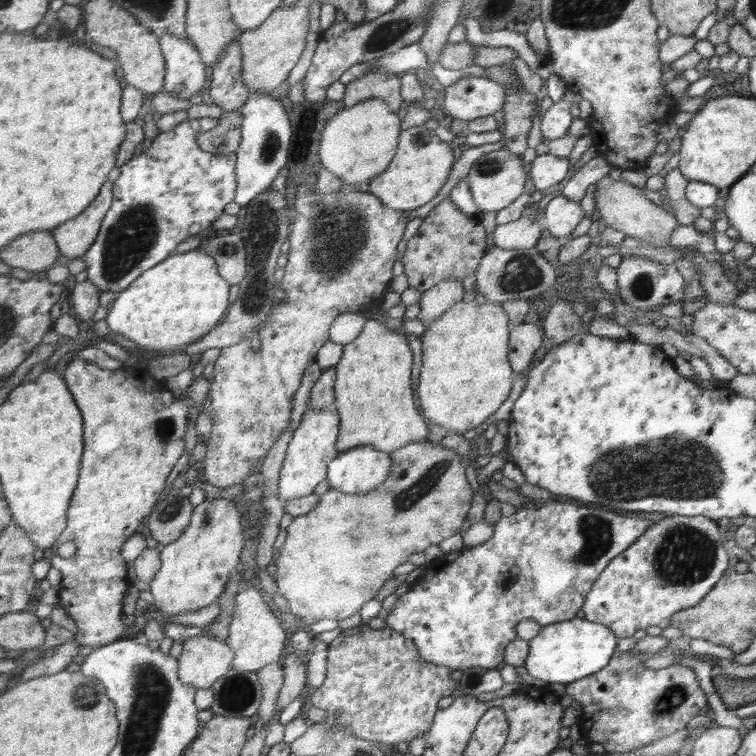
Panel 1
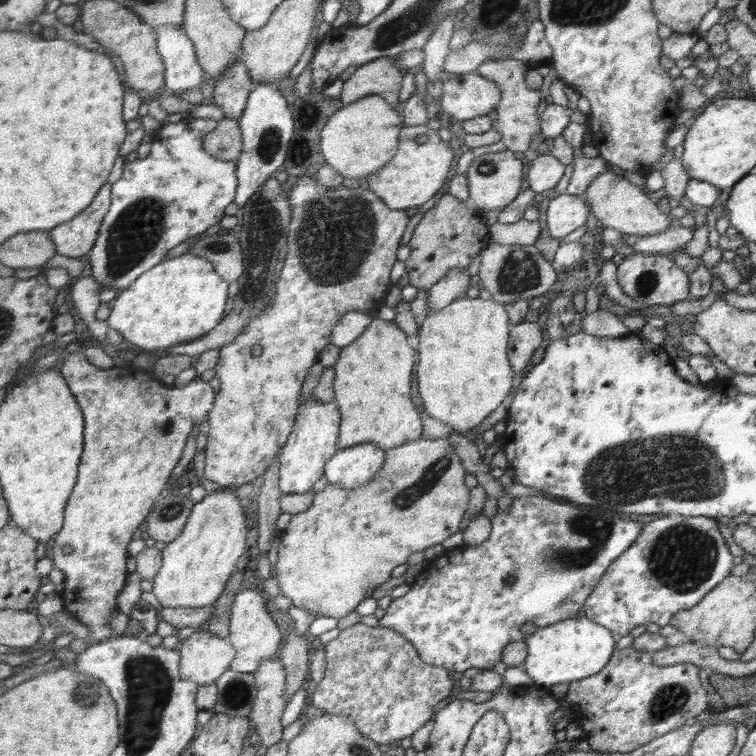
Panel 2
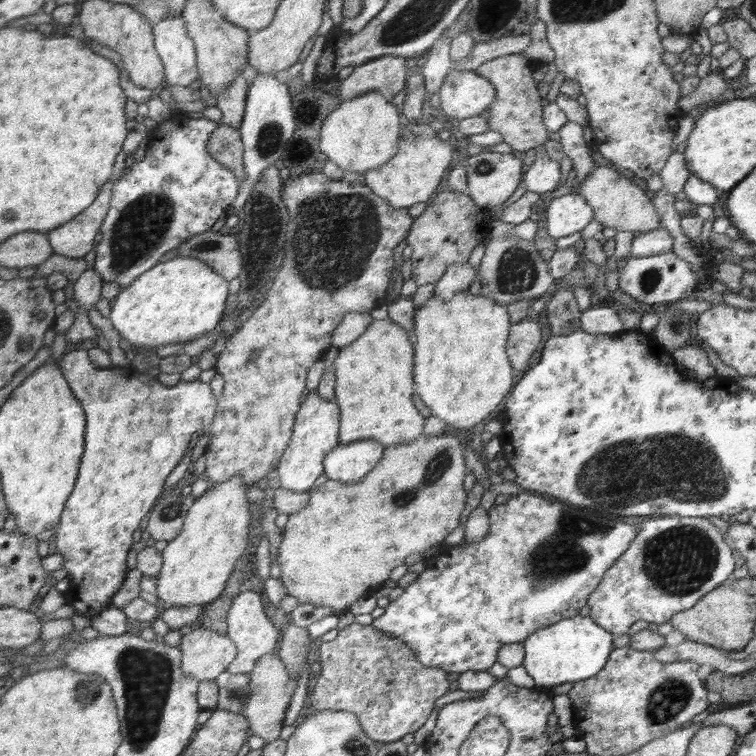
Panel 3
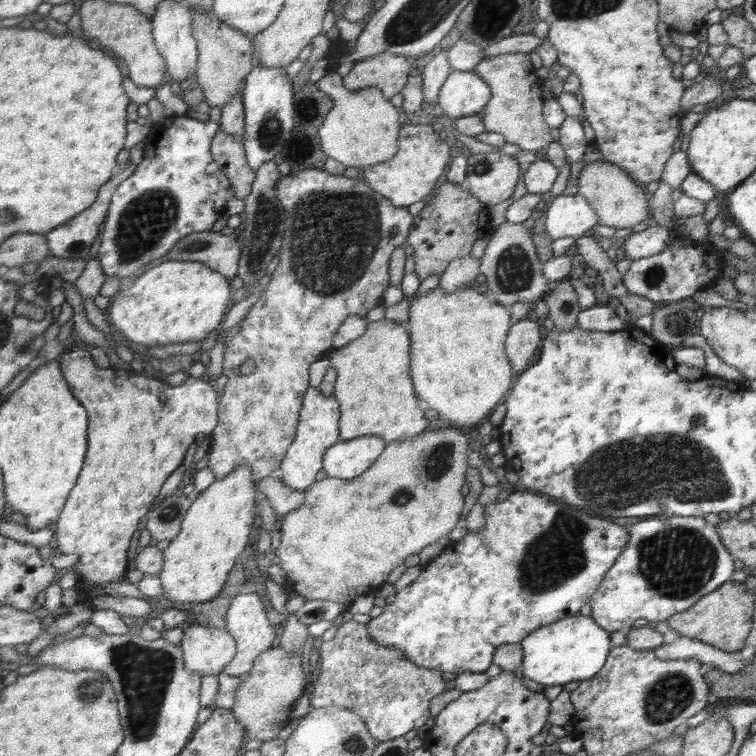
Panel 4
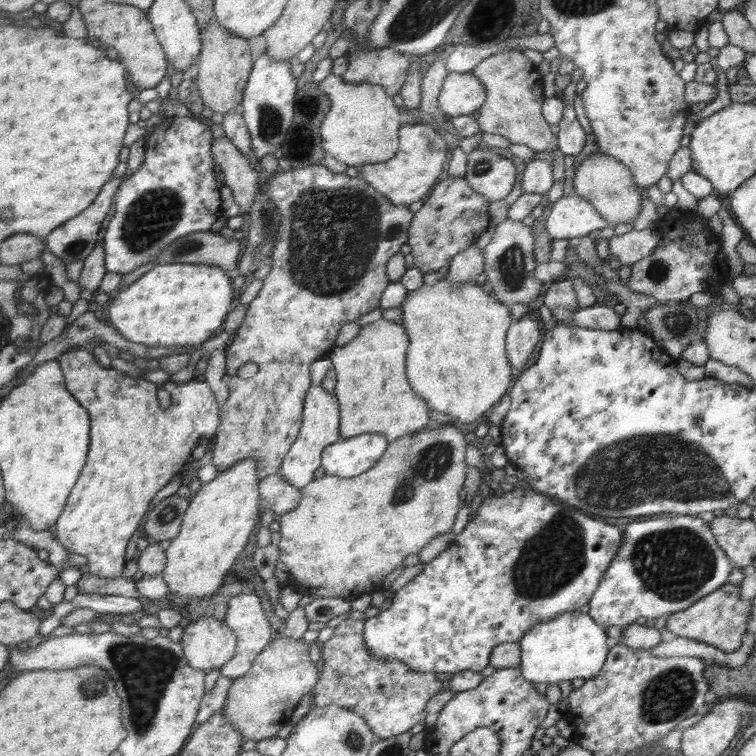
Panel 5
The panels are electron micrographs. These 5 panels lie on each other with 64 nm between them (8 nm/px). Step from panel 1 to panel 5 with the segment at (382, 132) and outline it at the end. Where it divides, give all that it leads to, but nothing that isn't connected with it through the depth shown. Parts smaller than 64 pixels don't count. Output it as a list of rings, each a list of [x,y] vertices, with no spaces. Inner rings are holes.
[[[330,73],[319,82],[319,87],[331,100],[331,107],[323,118],[320,127],[321,145],[326,153],[331,154],[336,160],[345,162],[348,166],[360,167],[363,164],[381,163],[393,158],[399,149],[400,110],[388,98],[384,87],[374,83],[350,83],[342,76]]]

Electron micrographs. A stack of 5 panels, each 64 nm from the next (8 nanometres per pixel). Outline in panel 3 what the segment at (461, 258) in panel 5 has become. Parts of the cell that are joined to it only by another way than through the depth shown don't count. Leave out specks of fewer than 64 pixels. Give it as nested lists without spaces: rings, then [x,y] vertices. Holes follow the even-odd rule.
[[[454,263],[435,284],[434,295],[441,301],[451,299],[455,294],[469,290],[477,276],[477,270],[468,263]]]

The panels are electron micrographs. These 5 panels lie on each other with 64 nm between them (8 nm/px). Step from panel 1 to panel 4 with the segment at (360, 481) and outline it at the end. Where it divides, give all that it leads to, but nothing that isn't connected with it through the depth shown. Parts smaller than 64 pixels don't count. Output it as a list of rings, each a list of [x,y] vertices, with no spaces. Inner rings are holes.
[[[376,435],[339,441],[325,453],[324,472],[330,478],[356,479],[377,462],[387,446]]]

